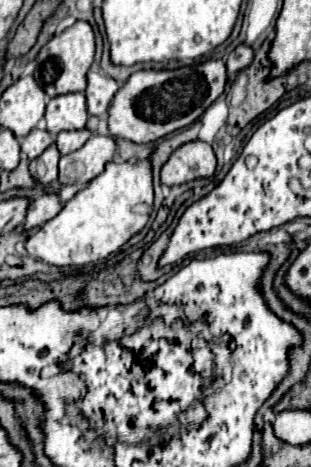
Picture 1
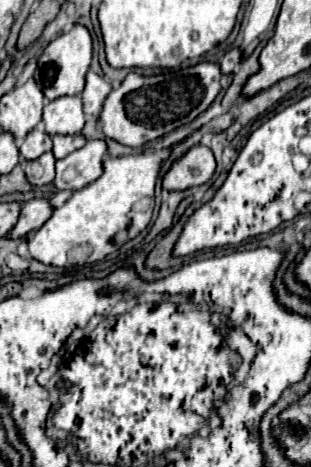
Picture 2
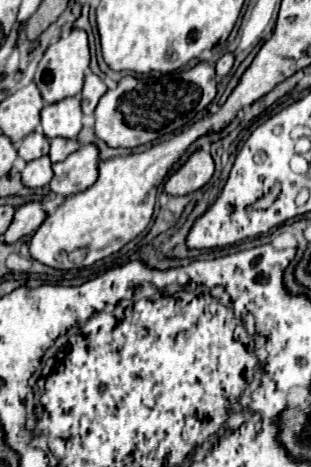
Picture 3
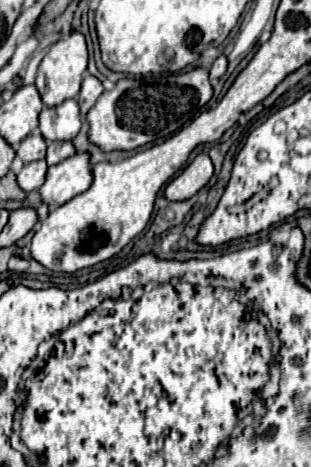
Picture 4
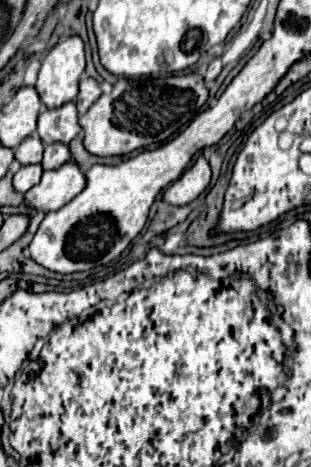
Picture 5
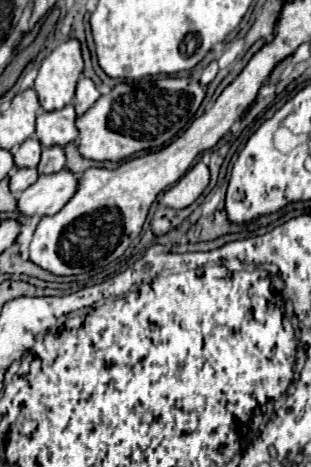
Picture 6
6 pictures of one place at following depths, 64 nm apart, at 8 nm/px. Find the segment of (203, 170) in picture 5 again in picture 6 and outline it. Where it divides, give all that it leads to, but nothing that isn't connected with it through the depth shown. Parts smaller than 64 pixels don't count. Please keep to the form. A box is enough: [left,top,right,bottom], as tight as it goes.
[162,160,210,208]

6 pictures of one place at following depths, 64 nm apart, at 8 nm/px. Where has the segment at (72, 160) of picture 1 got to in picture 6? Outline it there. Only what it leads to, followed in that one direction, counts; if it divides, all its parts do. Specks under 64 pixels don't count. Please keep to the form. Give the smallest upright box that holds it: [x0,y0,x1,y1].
[18,168,78,216]

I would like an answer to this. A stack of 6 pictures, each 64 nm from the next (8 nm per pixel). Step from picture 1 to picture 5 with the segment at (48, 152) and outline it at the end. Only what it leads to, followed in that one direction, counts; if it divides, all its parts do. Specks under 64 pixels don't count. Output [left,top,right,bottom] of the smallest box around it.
[14,164,42,194]

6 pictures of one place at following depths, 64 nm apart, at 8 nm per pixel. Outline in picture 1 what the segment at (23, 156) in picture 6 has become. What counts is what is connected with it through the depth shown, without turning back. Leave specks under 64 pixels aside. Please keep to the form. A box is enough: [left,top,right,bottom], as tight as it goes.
[22,128,54,160]

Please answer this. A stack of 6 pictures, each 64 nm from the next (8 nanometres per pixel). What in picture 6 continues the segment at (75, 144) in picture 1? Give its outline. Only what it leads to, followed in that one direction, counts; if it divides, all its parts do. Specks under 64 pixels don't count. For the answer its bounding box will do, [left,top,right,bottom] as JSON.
[38,146,66,174]

